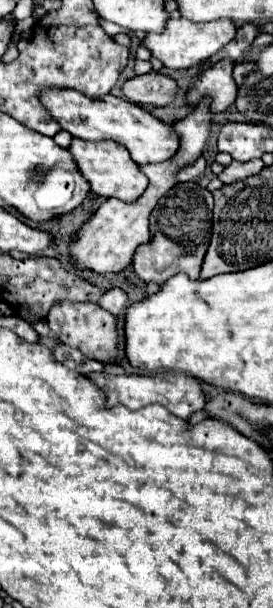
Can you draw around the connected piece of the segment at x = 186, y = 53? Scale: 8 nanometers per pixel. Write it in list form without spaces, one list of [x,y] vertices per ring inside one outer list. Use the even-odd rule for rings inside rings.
[[[170,18],[166,22],[164,32],[160,34],[146,34],[140,42],[144,48],[152,52],[154,58],[158,58],[166,68],[182,70],[192,68],[196,64],[206,62],[210,56],[214,56],[222,46],[226,46],[236,36],[236,26],[232,20],[214,20],[214,22],[190,22],[186,18]]]

